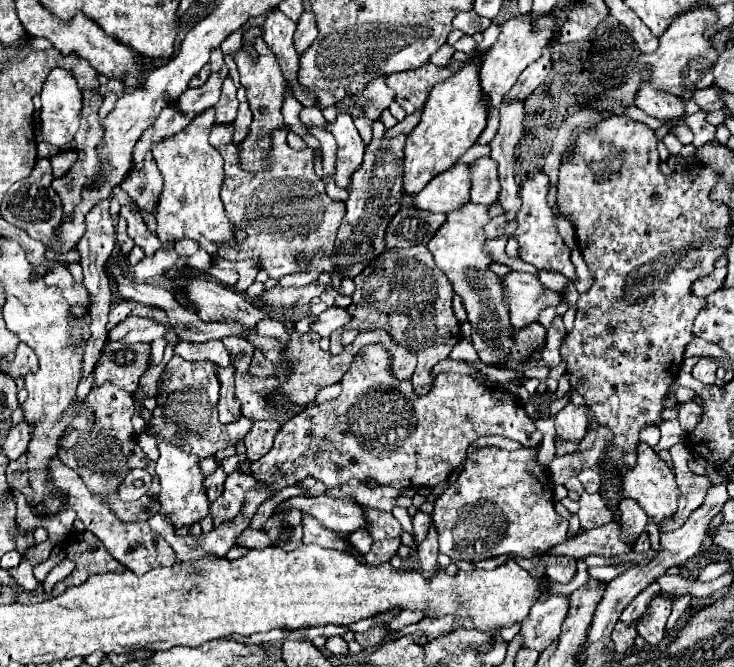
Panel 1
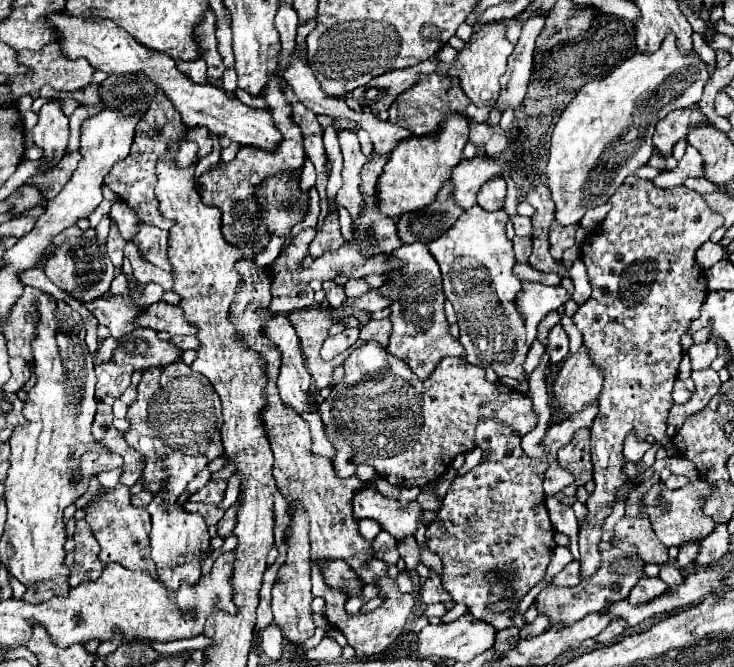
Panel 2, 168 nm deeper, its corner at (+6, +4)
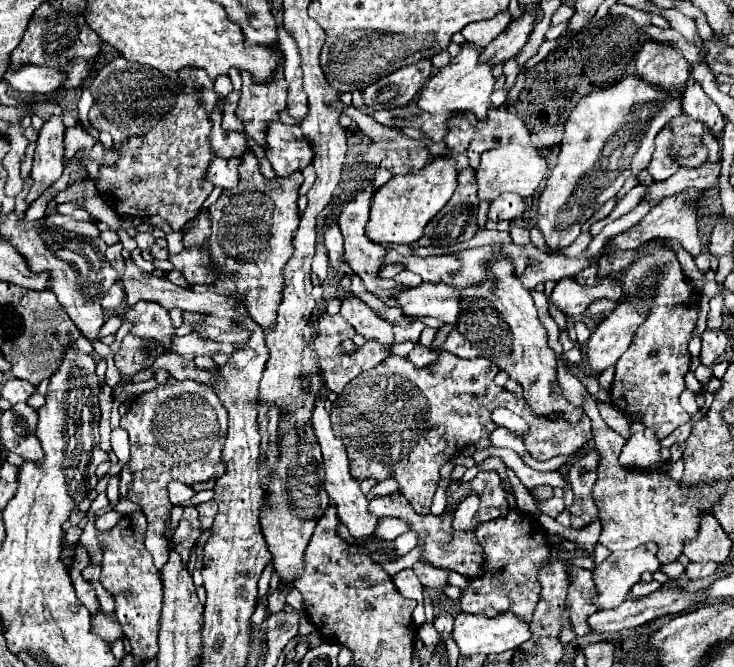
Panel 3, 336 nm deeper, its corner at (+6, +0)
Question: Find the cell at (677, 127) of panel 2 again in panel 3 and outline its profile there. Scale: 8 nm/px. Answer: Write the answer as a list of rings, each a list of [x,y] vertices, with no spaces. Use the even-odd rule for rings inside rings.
[[[668,126],[656,136],[656,152],[654,152],[654,156],[646,168],[650,172],[650,176],[654,178],[654,182],[662,182],[662,180],[670,178],[680,168],[676,164],[676,160],[672,160],[672,156],[668,156],[668,148],[670,148],[672,138],[674,138],[674,134]]]

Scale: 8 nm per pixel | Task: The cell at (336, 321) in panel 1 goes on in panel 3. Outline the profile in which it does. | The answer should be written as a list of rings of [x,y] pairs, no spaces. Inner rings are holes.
[[[422,282],[398,296],[400,308],[410,316],[434,316],[446,324],[456,324],[460,312],[460,294],[444,282]]]

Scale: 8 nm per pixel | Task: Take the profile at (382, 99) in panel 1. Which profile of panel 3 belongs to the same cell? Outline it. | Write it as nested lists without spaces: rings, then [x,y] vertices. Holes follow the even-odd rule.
[[[420,60],[380,78],[364,90],[364,104],[372,106],[374,110],[390,110],[414,102],[420,88],[424,88],[428,82],[430,68],[430,60]]]

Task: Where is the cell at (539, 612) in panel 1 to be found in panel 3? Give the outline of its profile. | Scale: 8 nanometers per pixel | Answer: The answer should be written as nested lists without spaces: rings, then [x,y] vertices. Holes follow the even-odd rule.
[[[646,542],[634,550],[612,552],[604,562],[596,564],[594,582],[598,596],[594,604],[598,608],[616,608],[622,604],[644,572],[656,572],[660,568],[656,552],[656,544]]]

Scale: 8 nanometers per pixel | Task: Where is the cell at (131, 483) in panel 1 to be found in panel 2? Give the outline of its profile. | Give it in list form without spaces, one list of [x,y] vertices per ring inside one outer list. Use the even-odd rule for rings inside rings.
[[[118,484],[116,488],[106,488],[100,496],[92,498],[90,504],[84,506],[84,510],[86,510],[84,520],[90,524],[100,544],[102,564],[120,562],[128,570],[148,570],[150,574],[156,574],[156,564],[152,564],[148,544],[148,532],[152,530],[150,516],[146,510],[134,508],[130,504],[130,490],[124,484]]]

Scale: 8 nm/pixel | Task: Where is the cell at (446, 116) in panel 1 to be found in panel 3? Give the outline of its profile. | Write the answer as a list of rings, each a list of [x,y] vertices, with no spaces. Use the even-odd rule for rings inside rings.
[[[436,156],[420,172],[406,176],[394,176],[386,186],[382,186],[370,204],[370,220],[366,224],[366,236],[382,246],[392,244],[412,244],[424,236],[424,226],[436,216],[442,206],[452,198],[456,190],[456,162],[450,156]]]

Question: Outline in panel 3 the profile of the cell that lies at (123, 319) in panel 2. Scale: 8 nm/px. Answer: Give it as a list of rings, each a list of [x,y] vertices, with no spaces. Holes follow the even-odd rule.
[[[138,302],[124,314],[124,318],[134,322],[132,334],[140,338],[154,338],[162,344],[172,344],[176,338],[176,328],[168,316],[168,310],[156,302]]]

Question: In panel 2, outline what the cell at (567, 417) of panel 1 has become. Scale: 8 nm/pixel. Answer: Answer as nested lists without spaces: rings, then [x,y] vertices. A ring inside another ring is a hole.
[[[586,348],[566,358],[552,382],[552,410],[558,416],[572,418],[592,404],[602,388],[602,374],[592,366]]]

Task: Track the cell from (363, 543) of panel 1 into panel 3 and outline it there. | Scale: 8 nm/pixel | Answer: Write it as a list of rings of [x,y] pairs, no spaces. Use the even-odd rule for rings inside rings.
[[[382,518],[378,528],[376,528],[376,536],[382,538],[382,540],[394,540],[398,538],[400,534],[408,532],[408,522],[406,520],[396,520],[396,518]]]

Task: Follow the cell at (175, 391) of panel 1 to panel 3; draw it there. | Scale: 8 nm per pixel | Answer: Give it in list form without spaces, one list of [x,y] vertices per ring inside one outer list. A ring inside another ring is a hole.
[[[170,378],[168,384],[134,398],[128,414],[120,420],[120,428],[130,434],[132,446],[128,462],[132,482],[126,498],[140,504],[142,512],[148,516],[146,550],[154,556],[154,566],[158,570],[168,562],[168,542],[162,540],[162,536],[172,506],[166,486],[172,480],[184,484],[216,480],[216,476],[224,472],[220,470],[220,452],[227,438],[227,427],[227,410],[212,388],[194,380],[178,382],[174,378]]]

